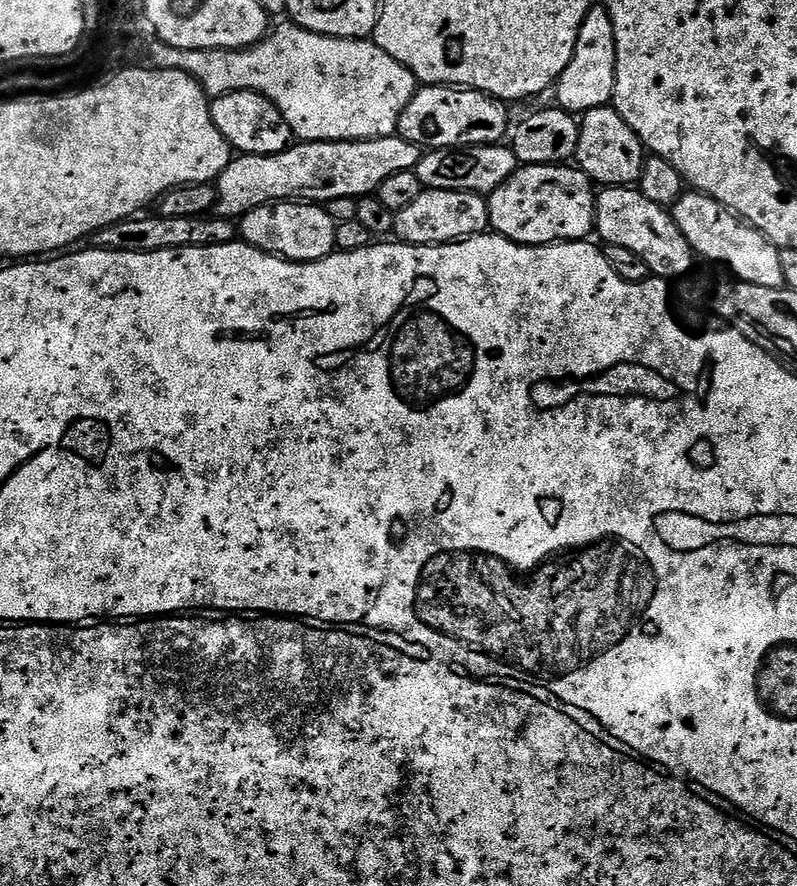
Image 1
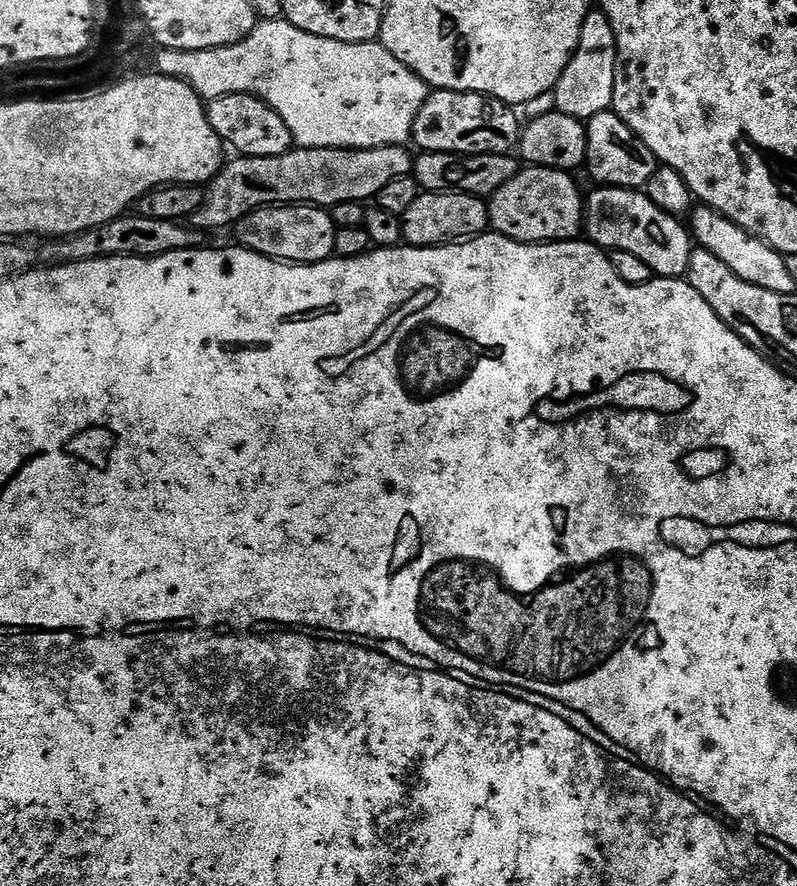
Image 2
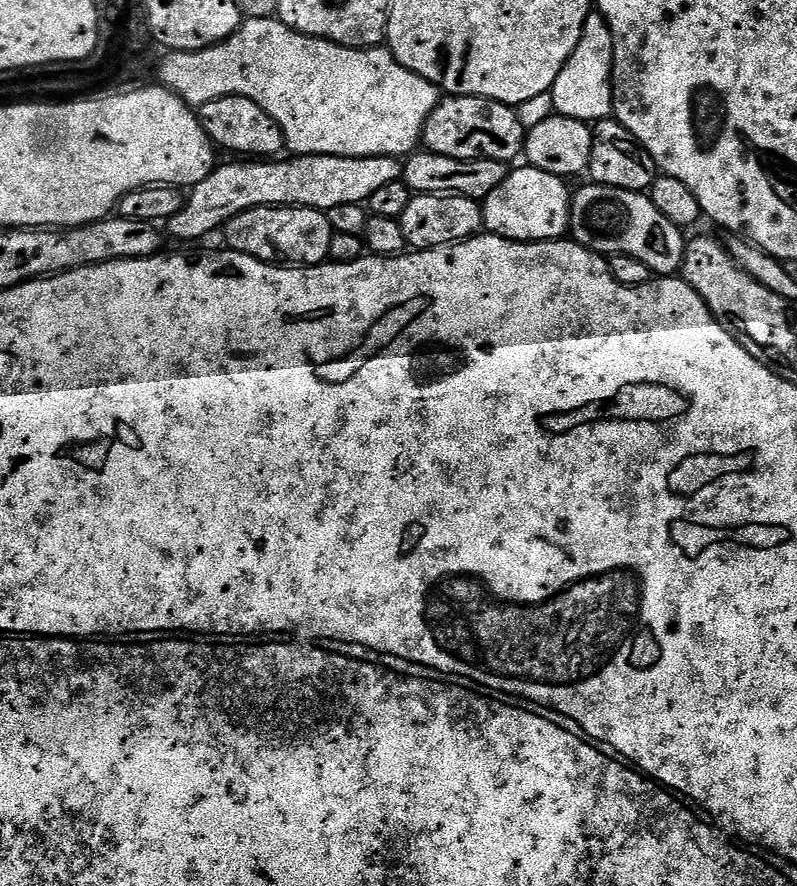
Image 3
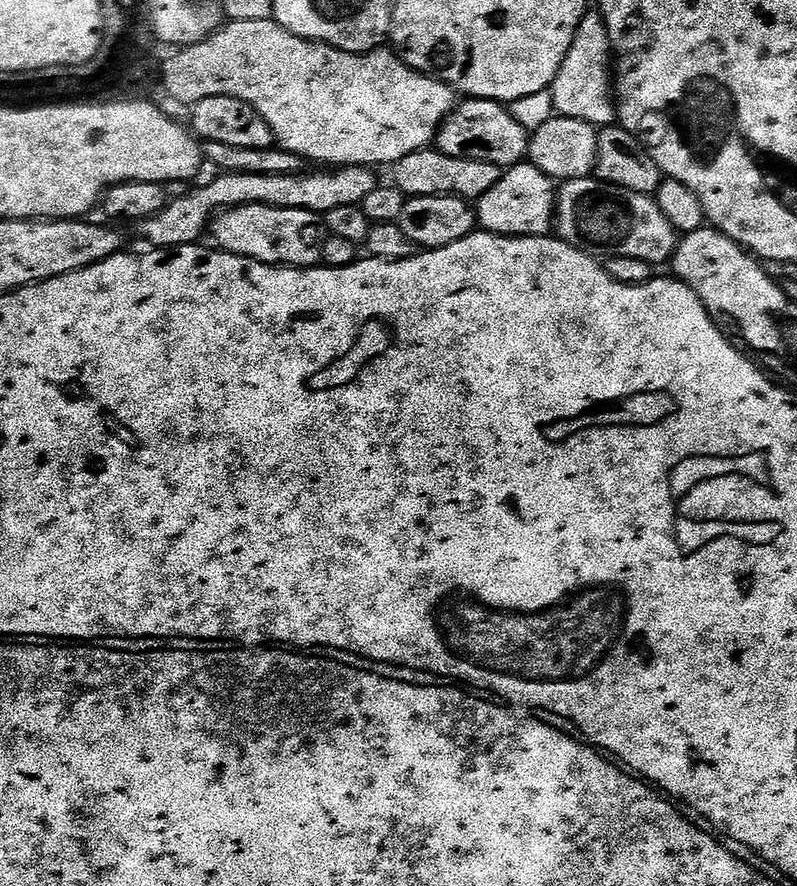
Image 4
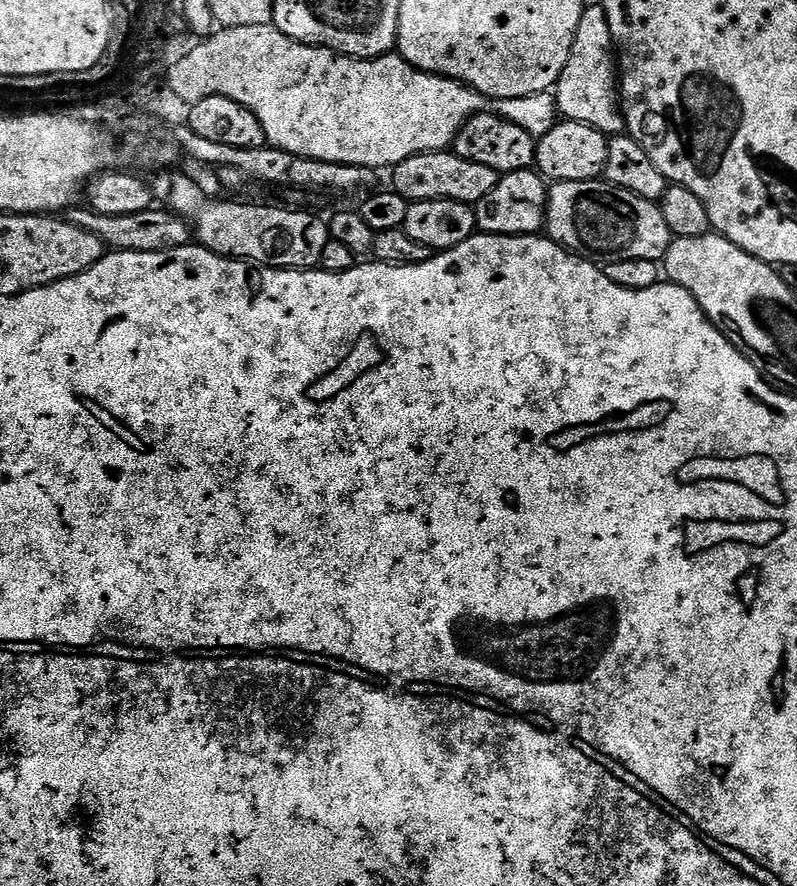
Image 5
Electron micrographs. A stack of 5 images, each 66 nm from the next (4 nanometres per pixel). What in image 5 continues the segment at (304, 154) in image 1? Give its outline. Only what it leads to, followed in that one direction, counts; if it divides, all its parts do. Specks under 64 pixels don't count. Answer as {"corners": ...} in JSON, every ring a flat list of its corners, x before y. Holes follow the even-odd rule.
{"corners":[[73,206,67,209,66,219,69,224,82,226,82,230,90,230,94,234,98,234,98,238,105,246,118,252,178,250,190,243,194,236,189,221,187,224,183,215,161,210,156,206,148,208,142,214,114,214,113,216,98,214,87,206]]}

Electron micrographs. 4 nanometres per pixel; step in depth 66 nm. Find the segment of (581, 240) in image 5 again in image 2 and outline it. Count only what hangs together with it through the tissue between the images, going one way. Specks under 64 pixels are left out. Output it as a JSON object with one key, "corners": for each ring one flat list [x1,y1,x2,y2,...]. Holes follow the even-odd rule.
{"corners":[[596,186,593,189,592,193,587,193,584,201,584,227,582,229,583,235,591,243,612,252,626,250,637,258,642,258,642,262,646,262,646,266,650,266,650,270,657,277,687,277,694,241,689,229,685,225,683,228,680,225,683,223,677,217,670,215,668,212,658,210,658,206,654,206,654,202,650,202,650,198,644,195,643,191,631,188,605,188,603,186]]}

